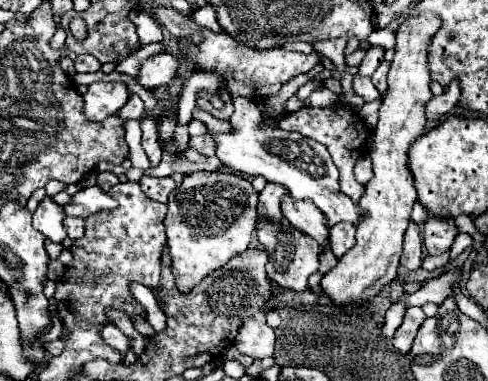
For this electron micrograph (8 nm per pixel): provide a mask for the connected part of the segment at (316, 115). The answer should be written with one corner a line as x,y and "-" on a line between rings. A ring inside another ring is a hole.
333,104
326,108
303,106
303,108
297,110
296,112
291,112
287,114
279,126
283,130
295,130
303,136
309,136
309,138
315,138
319,140
321,144
327,146
335,166
339,168
339,184
341,184
341,192
347,194
353,202
359,202
363,192
365,192
365,186
361,186
355,176
353,176
353,166
357,162
357,158
363,154
363,148
367,144
367,138
371,136
371,130
367,128
367,124
359,118
359,114
355,114
353,110
349,110
347,106
343,104

